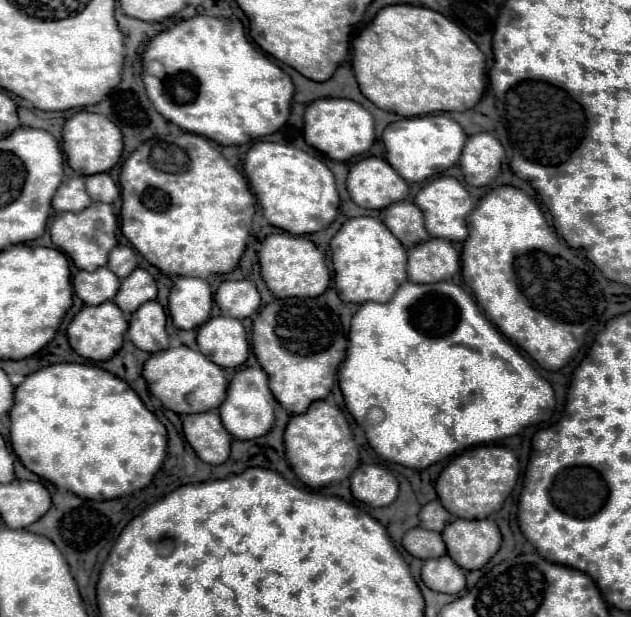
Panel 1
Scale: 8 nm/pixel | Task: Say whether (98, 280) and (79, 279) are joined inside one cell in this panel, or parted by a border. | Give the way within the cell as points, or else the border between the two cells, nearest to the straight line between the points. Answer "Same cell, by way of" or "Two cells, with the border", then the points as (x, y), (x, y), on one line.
Same cell, by way of (88, 278)

